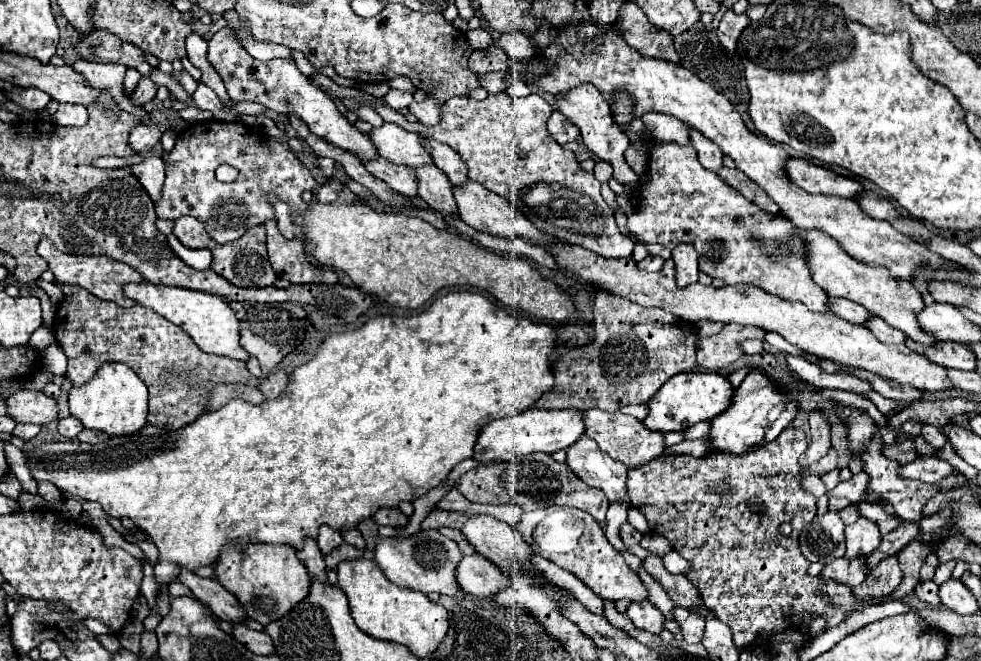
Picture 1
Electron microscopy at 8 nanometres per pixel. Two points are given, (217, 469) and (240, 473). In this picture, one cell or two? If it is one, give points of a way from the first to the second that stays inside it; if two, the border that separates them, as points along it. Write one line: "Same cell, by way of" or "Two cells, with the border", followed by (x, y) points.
Same cell, by way of (229, 472)

